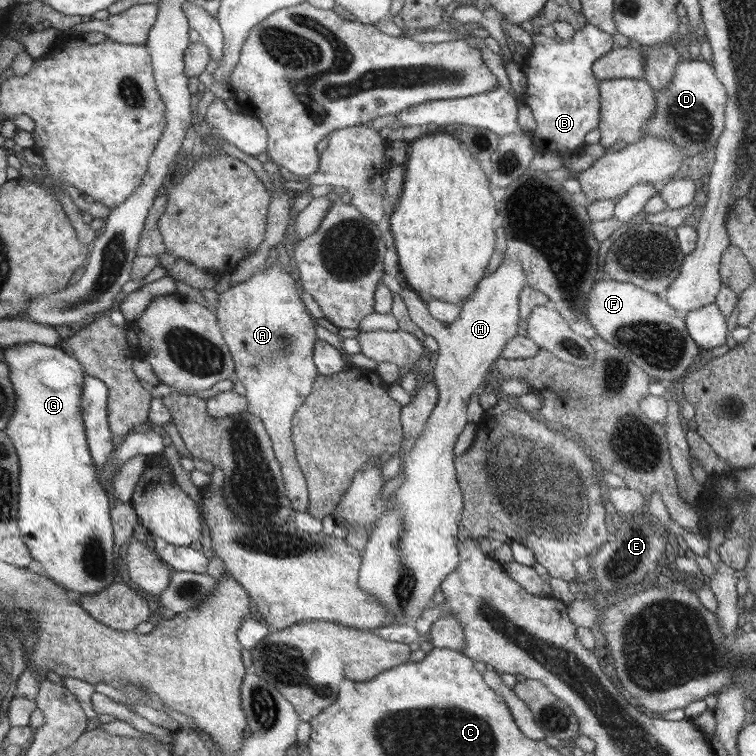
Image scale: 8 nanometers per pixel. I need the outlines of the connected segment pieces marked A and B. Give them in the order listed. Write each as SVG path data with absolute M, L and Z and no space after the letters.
M275 261L264 270L254 272L249 280L234 284L219 294L214 311L223 329L225 345L232 350L236 362L234 376L245 388L248 411L256 414L271 437L289 504L293 512L305 513L308 493L296 461L291 423L296 409L312 393L318 373L315 362L311 362L311 350L315 350L316 345L311 316L305 314L293 286L293 275L287 275Z
M587 22L581 30L575 31L571 39L561 39L557 36L548 38L539 32L533 36L533 40L535 44L533 52L528 51L521 65L526 78L526 89L521 101L527 105L535 121L535 128L528 135L537 152L551 152L555 156L565 158L565 154L583 146L583 136L589 130L599 127L599 82L593 75L592 64L601 58L605 52L611 50L611 35L607 32L601 32L601 29L597 28L596 25Z

